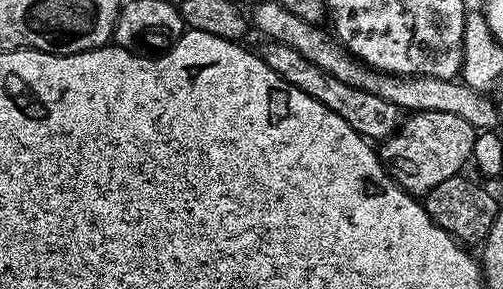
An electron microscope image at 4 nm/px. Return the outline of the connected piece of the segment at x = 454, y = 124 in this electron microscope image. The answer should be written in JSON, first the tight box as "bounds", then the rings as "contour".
{"bounds":[380,112,478,198],"contour":[[[414,112],[406,115],[401,127],[380,145],[381,163],[403,191],[421,198],[439,186],[439,182],[458,175],[464,169],[461,167],[472,161],[478,133],[478,129],[459,114]]]}

